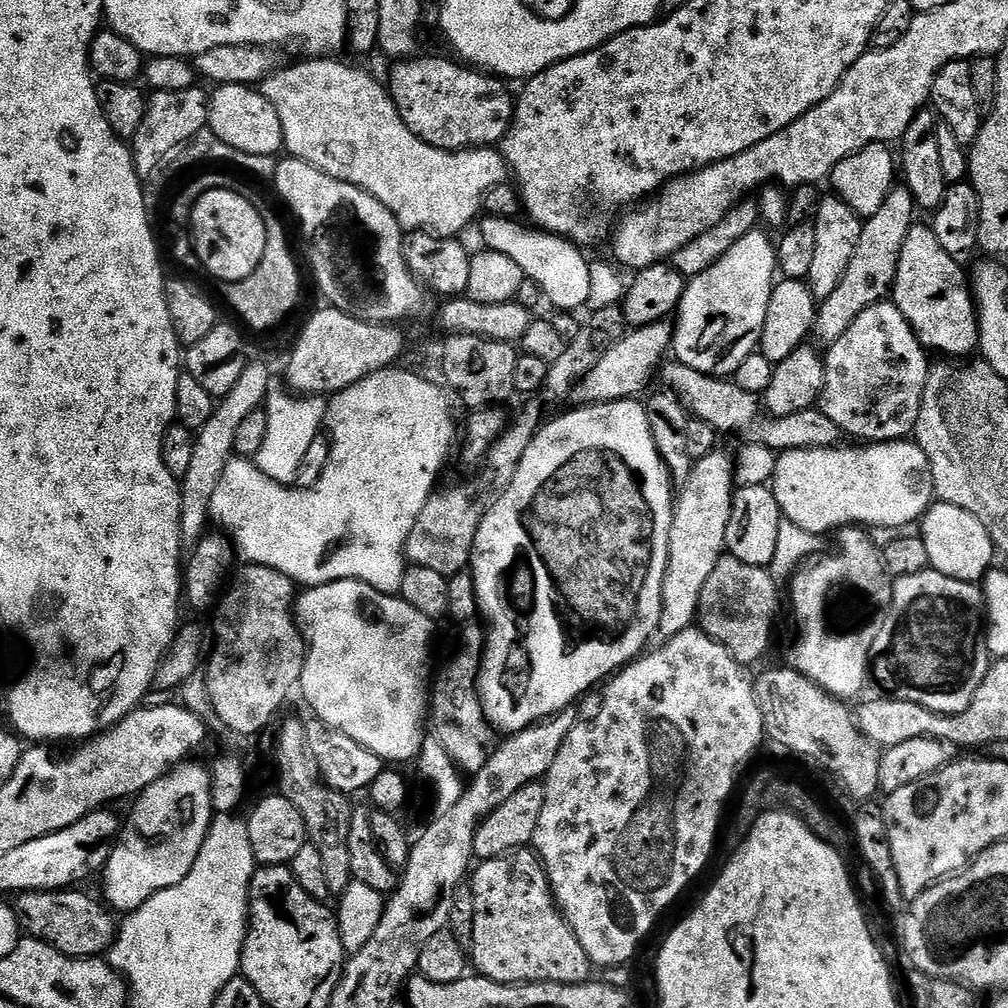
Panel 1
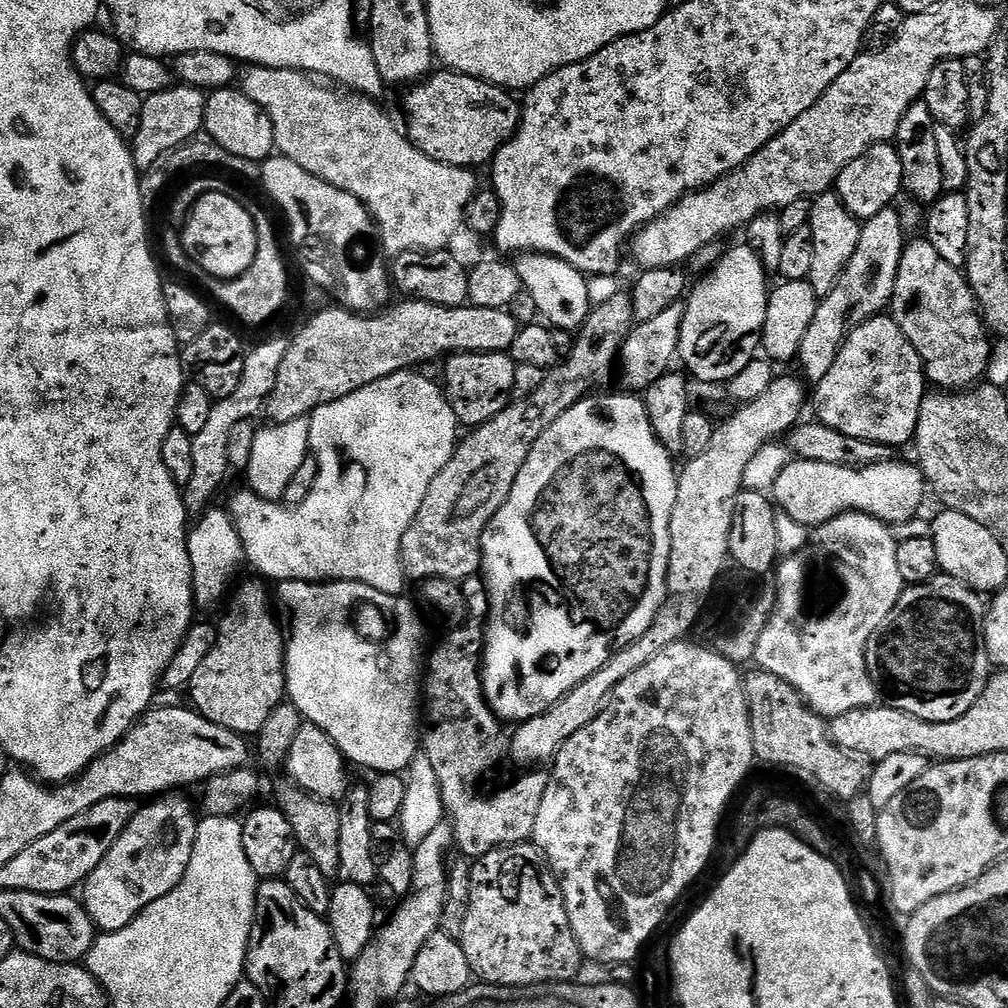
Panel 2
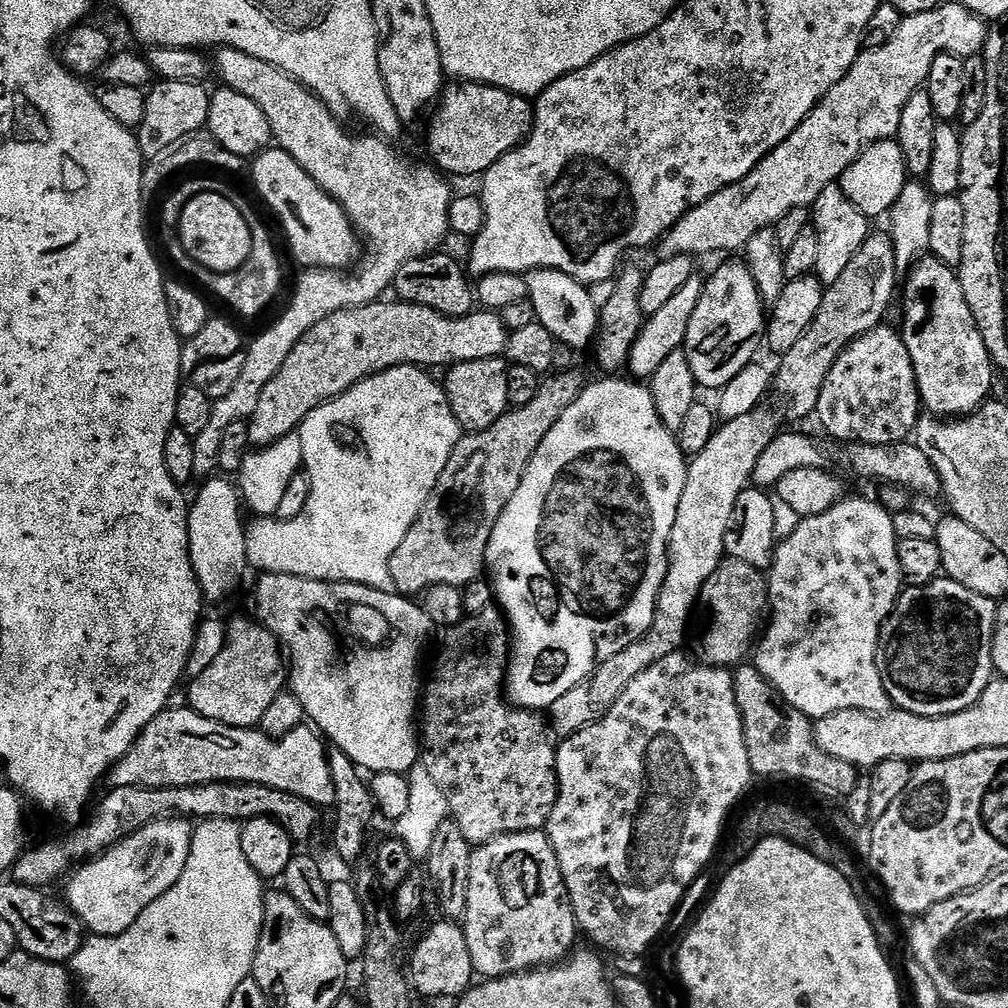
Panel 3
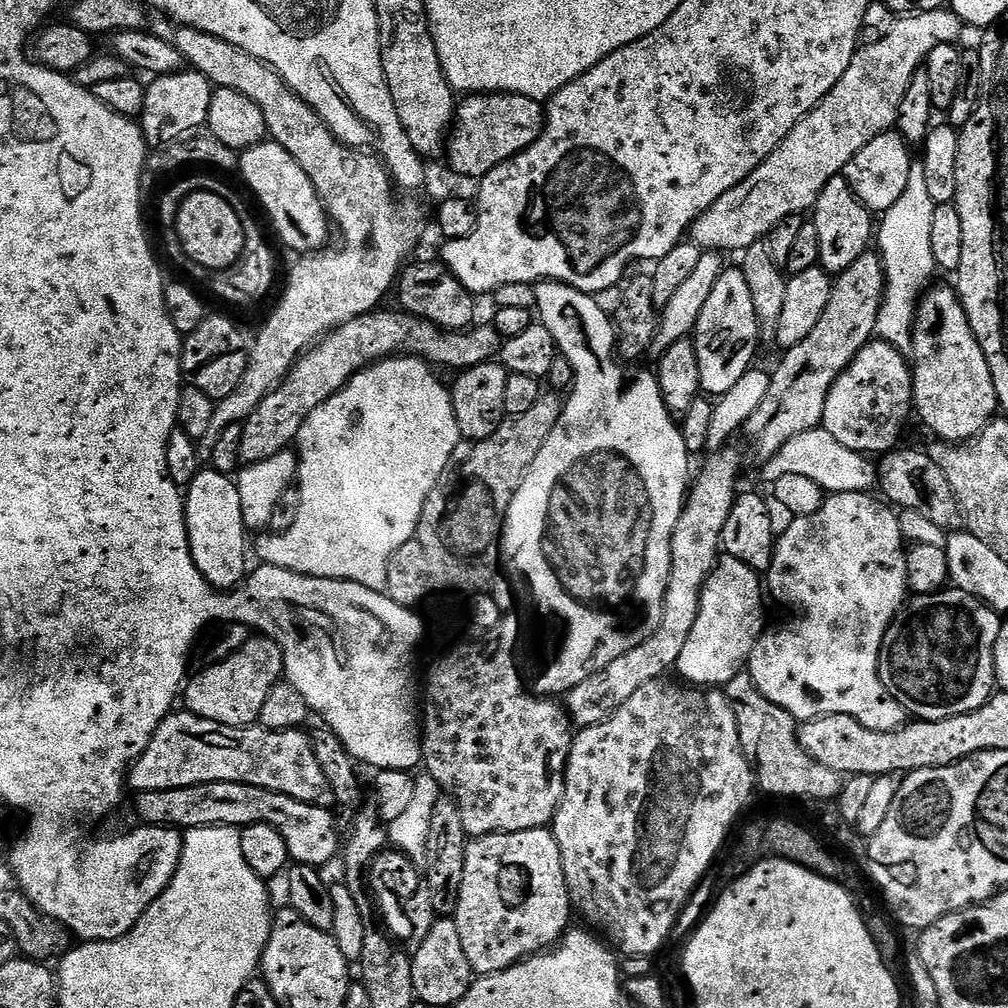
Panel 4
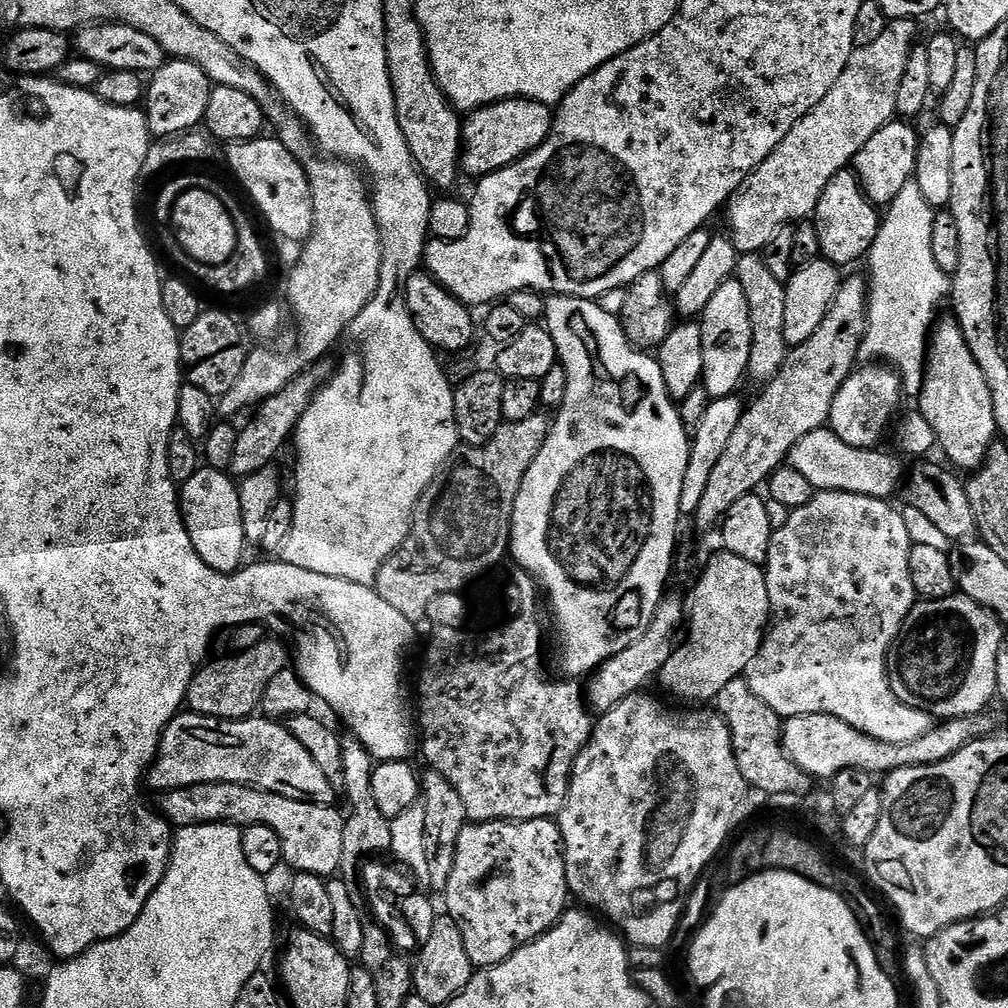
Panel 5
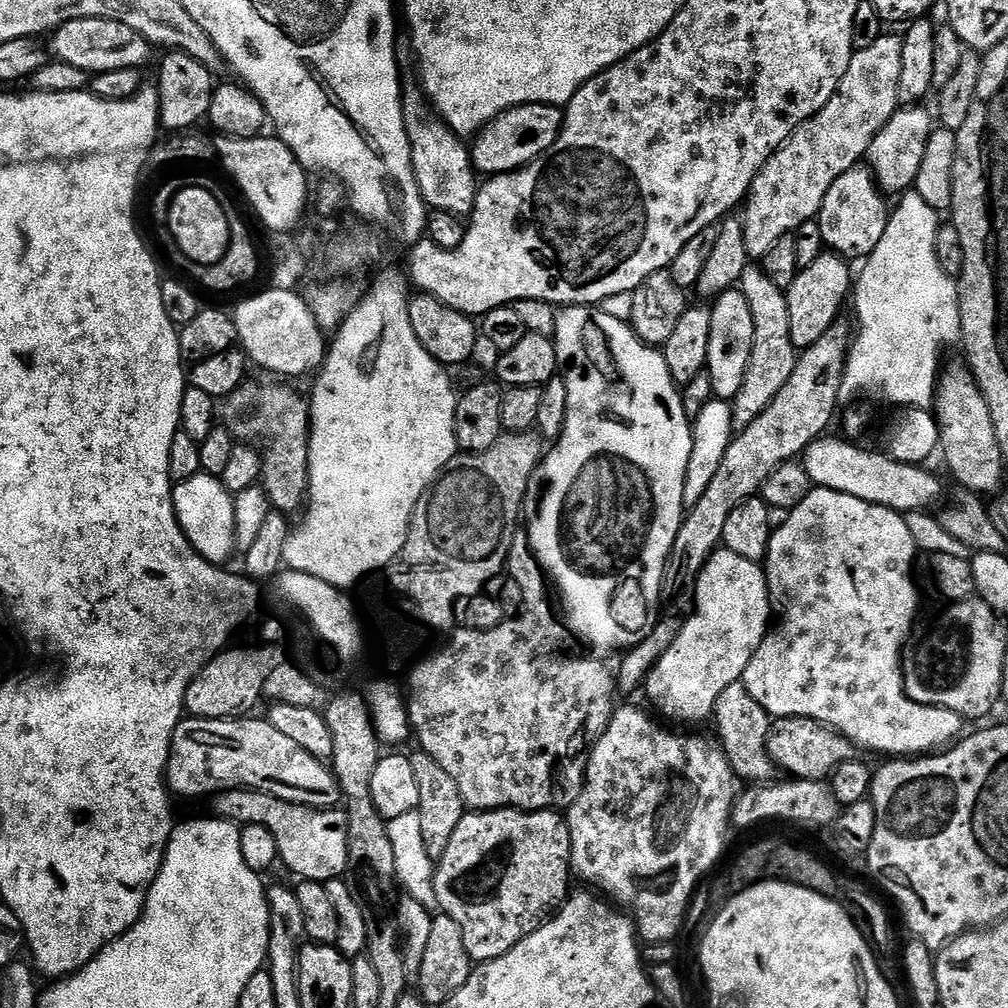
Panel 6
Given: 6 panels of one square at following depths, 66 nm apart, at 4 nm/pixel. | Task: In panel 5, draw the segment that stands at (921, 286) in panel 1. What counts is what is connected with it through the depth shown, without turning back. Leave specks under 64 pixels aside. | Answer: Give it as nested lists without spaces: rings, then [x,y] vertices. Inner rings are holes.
[[[954,318],[943,320],[933,327],[928,341],[928,358],[924,361],[918,411],[930,422],[939,451],[944,451],[945,458],[949,460],[947,463],[961,473],[972,474],[984,463],[988,449],[998,436],[994,398],[990,394],[986,374],[982,374],[982,366],[978,366],[974,354],[970,354],[970,346],[960,324]]]

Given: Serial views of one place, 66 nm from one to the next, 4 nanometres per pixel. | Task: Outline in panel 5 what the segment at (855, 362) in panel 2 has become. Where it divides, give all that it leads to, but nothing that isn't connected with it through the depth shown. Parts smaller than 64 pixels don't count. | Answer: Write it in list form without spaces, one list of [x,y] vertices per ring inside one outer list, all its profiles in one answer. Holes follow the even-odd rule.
[[[880,362],[857,367],[852,375],[846,378],[846,382],[842,382],[838,394],[834,394],[834,406],[830,406],[827,427],[835,436],[842,438],[846,446],[876,448],[884,436],[884,431],[888,427],[891,429],[897,419],[900,396],[902,397],[900,373],[895,368]]]

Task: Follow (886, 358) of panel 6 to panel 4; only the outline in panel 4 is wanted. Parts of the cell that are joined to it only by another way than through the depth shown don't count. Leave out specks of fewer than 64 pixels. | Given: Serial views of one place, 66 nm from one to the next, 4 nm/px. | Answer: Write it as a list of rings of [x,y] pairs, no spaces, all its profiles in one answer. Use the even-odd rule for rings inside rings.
[[[913,163],[910,182],[902,190],[902,198],[882,213],[878,220],[878,255],[884,264],[884,301],[878,314],[876,336],[907,353],[912,346],[912,327],[916,321],[916,305],[933,283],[932,275],[938,269],[934,262],[934,249],[930,247],[930,229],[937,204],[926,191],[923,163]]]

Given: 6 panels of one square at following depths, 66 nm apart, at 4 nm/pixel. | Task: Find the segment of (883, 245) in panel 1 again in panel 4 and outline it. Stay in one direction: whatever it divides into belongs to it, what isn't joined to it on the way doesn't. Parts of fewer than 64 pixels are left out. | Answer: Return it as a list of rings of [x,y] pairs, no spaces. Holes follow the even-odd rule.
[[[869,250],[858,258],[858,262],[853,262],[846,266],[844,272],[835,277],[832,289],[830,290],[830,302],[826,302],[826,310],[822,318],[810,330],[810,335],[803,342],[798,342],[798,346],[787,349],[780,360],[780,365],[776,369],[771,369],[771,382],[766,398],[758,405],[758,410],[750,415],[746,425],[748,440],[752,443],[754,451],[760,455],[759,459],[765,461],[770,459],[794,434],[802,434],[806,430],[814,430],[821,427],[824,422],[824,411],[826,410],[826,394],[830,394],[830,386],[834,386],[836,379],[850,366],[850,362],[876,336],[876,323],[880,307],[884,301],[884,264],[875,251]]]

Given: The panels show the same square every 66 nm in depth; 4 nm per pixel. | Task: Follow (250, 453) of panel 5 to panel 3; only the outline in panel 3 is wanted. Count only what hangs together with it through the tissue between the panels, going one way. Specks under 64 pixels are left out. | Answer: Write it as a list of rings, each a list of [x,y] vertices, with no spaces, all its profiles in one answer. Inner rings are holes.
[[[377,302],[365,308],[343,308],[333,316],[322,318],[318,326],[314,326],[286,354],[286,362],[282,362],[282,370],[262,390],[258,398],[258,407],[254,410],[248,426],[250,445],[257,449],[268,448],[276,440],[293,435],[300,423],[318,406],[338,398],[346,390],[350,390],[367,376],[397,368],[403,364],[414,364],[418,368],[447,369],[462,362],[478,362],[482,358],[503,357],[508,341],[509,330],[502,322],[499,311],[473,310],[465,316],[447,316],[438,314],[438,310],[430,310],[417,304],[384,304]]]

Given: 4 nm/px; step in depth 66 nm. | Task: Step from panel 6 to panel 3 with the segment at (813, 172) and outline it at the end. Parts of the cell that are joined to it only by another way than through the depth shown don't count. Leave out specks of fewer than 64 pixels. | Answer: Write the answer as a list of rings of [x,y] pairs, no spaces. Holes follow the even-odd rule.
[[[945,2],[940,8],[935,8],[929,12],[922,14],[914,14],[913,16],[904,16],[901,19],[898,30],[894,30],[894,34],[887,40],[880,48],[865,47],[861,51],[860,57],[857,58],[850,66],[850,70],[842,78],[842,82],[835,84],[830,91],[816,103],[814,111],[805,118],[794,130],[794,134],[790,134],[790,138],[786,138],[786,142],[782,142],[775,148],[772,153],[767,156],[754,170],[750,170],[750,174],[746,174],[746,178],[742,178],[736,184],[728,184],[722,190],[718,190],[718,194],[714,194],[710,198],[706,198],[706,202],[701,204],[693,204],[691,210],[681,218],[671,230],[664,233],[664,237],[658,241],[659,259],[665,260],[666,258],[674,258],[675,256],[691,256],[693,258],[701,258],[700,256],[708,256],[711,252],[732,252],[735,250],[743,249],[745,244],[750,242],[750,238],[754,238],[754,234],[758,234],[763,228],[770,228],[775,226],[783,216],[790,210],[795,208],[808,208],[818,198],[818,194],[822,194],[822,190],[826,190],[826,186],[837,183],[840,175],[843,174],[853,162],[859,158],[864,151],[867,150],[869,144],[878,142],[879,140],[891,140],[895,137],[898,130],[898,122],[902,118],[902,109],[906,106],[906,98],[910,98],[910,94],[921,91],[928,83],[928,75],[930,74],[930,66],[934,62],[934,58],[938,58],[942,53],[949,52],[961,58],[972,58],[977,54],[983,53],[984,43],[988,37],[989,25],[985,23],[981,17],[969,9],[964,7],[963,3]]]

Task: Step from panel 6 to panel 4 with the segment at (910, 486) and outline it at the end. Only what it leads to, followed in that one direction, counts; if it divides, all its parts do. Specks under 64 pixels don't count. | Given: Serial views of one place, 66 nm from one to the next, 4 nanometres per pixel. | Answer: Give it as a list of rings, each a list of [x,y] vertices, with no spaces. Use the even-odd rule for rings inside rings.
[[[823,426],[814,430],[806,430],[802,434],[794,434],[778,454],[763,461],[764,476],[768,484],[775,486],[778,478],[786,478],[786,474],[799,474],[802,478],[810,478],[825,493],[834,492],[867,492],[871,493],[878,484],[878,468],[872,464],[863,452],[849,450],[833,438]],[[873,488],[873,489],[872,489]]]

